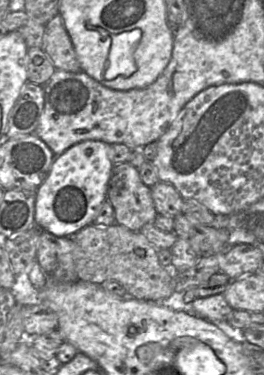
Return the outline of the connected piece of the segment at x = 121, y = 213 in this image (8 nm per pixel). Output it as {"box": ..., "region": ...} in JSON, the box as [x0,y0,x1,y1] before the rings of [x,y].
{"box":[107,162,158,231],"region":[[[129,162],[113,166],[107,200],[114,209],[115,223],[132,231],[140,231],[145,224],[153,223],[158,215],[150,187],[142,182],[138,169]]]}

